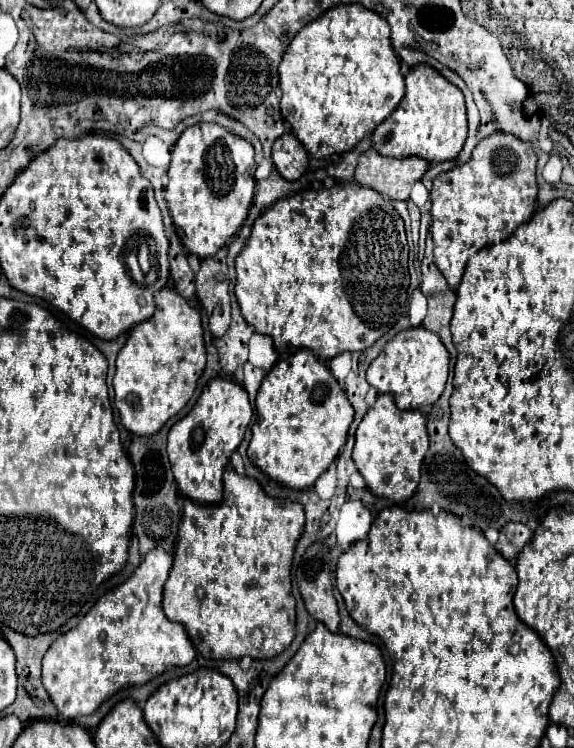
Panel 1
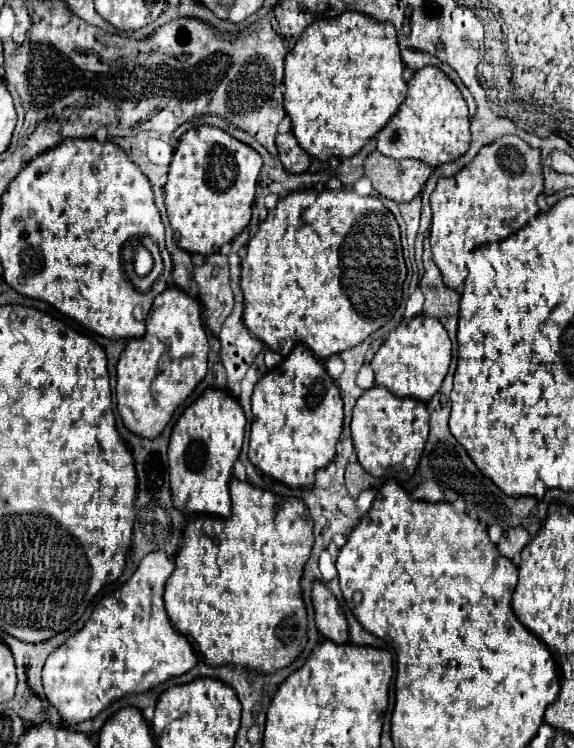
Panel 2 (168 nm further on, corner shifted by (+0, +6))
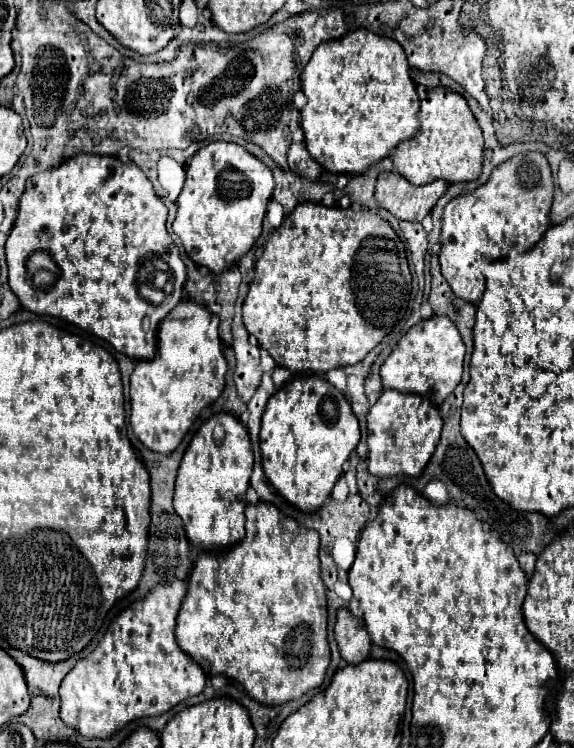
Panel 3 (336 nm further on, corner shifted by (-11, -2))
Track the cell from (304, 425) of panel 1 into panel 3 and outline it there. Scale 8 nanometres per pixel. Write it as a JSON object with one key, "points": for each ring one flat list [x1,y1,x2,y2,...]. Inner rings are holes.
{"points":[[300,374,288,384,284,384,266,404,260,428,262,468,268,482,288,504,292,504,300,512,318,512,324,500,330,496,336,480,342,474,342,464,350,458,358,440,358,420,344,394,316,374]]}

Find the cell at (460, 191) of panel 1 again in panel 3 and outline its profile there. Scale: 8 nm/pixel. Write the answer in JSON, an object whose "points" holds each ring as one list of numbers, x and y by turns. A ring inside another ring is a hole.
{"points":[[528,152,500,164,490,180,470,194,446,204,442,216,440,268,452,292,472,304,484,294,484,266,506,258,512,248,530,250,548,230,548,212,554,198,550,166,544,154]]}

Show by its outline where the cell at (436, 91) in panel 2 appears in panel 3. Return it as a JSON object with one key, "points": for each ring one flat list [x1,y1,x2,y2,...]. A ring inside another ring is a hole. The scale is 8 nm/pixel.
{"points":[[432,88,420,104,420,134,402,142,392,152,394,170,414,186,434,180,448,184,472,182,482,172,482,130,468,108,468,102,448,88],[426,142,426,144,424,144]]}

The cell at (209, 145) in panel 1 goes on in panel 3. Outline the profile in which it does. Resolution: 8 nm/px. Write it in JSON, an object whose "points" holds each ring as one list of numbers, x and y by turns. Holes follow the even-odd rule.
{"points":[[212,142,200,148,186,168,186,184,176,200,178,214,172,224,192,262,206,266,214,274,236,264,262,232,272,190,274,178,268,166,242,146]]}

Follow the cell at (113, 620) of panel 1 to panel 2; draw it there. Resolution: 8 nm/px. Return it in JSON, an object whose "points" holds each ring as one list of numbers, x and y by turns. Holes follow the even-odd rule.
{"points":[[165,552,145,556,135,574,95,606,85,626,49,654,43,668,43,690,65,722,77,724,95,718,123,694,147,692,197,664,191,644,169,624,163,608,165,580,173,568,175,564]]}

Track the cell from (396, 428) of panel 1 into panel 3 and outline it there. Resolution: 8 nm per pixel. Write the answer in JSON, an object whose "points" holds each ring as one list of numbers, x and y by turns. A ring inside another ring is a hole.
{"points":[[382,390,376,404,370,406,368,420,368,470,374,476,420,476,428,464,442,430,442,418,434,404,420,394,402,394]]}

